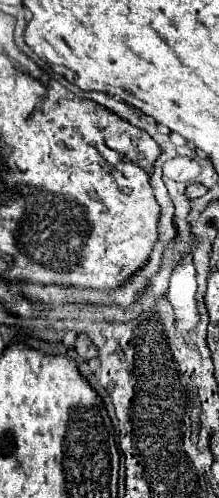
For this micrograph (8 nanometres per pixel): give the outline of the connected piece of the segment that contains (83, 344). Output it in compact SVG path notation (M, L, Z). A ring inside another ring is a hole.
M78 334L74 348L76 348L76 352L78 352L82 358L86 358L86 360L90 360L90 358L96 358L96 356L98 356L96 346L92 344L92 340L90 340L86 334Z

